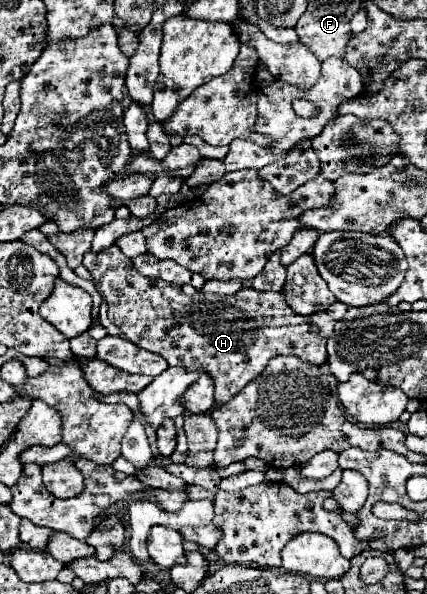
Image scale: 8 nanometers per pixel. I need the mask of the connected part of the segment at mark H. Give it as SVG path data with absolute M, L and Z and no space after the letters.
M116 244L106 248L106 252L86 252L82 264L86 266L86 270L90 270L96 290L108 304L108 318L122 330L122 334L136 346L160 354L170 366L186 366L186 370L202 370L212 376L216 404L230 402L232 396L236 396L250 380L254 380L266 368L272 356L294 354L300 360L316 366L326 362L326 338L318 336L318 328L314 328L308 318L296 314L286 304L282 294L258 292L252 286L244 286L242 290L230 296L216 294L216 300L212 296L192 298L186 296L176 284L166 284L164 280L150 280L142 276L134 266L130 266L130 258L122 256L122 250Z

